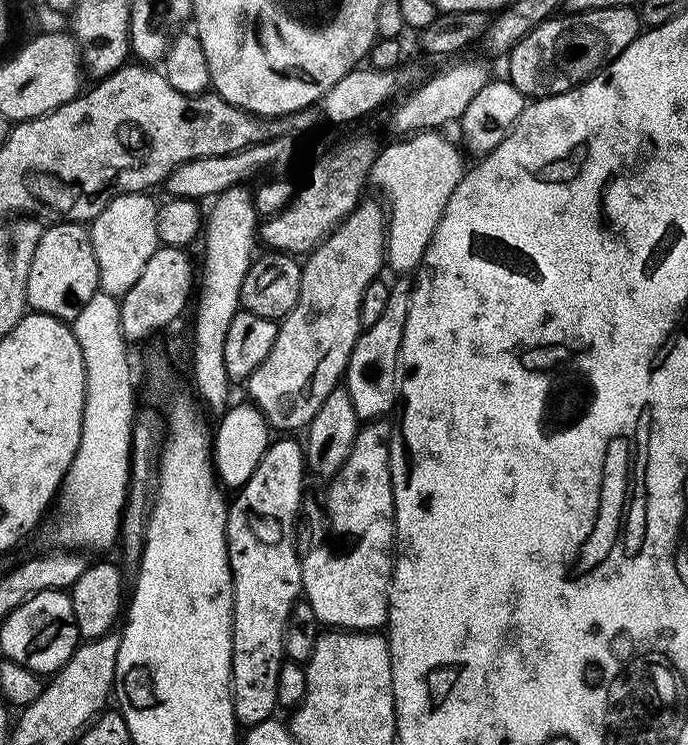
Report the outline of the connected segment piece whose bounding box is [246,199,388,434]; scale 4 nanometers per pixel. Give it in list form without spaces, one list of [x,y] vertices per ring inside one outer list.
[[[365,199],[318,247],[307,253],[302,264],[302,294],[298,298],[298,306],[294,306],[294,310],[290,310],[290,314],[279,321],[274,346],[270,346],[266,362],[262,362],[262,366],[258,366],[258,370],[254,370],[254,374],[250,374],[246,381],[247,399],[260,409],[273,429],[281,428],[284,431],[281,433],[284,434],[295,433],[292,432],[295,428],[307,429],[314,414],[318,414],[318,406],[322,406],[322,402],[326,402],[326,397],[330,395],[330,390],[337,388],[343,381],[354,342],[362,331],[362,294],[366,294],[366,286],[381,275],[380,267],[385,267],[387,247],[388,218],[385,205],[383,208],[382,205]]]

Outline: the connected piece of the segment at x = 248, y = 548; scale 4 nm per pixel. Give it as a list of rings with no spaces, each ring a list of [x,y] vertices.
[[[280,438],[269,443],[260,465],[239,489],[240,496],[228,505],[228,561],[232,567],[232,701],[234,714],[241,725],[251,726],[269,719],[280,692],[280,664],[285,659],[284,633],[292,617],[292,607],[301,599],[304,583],[298,547],[296,515],[304,500],[306,461],[299,439]]]

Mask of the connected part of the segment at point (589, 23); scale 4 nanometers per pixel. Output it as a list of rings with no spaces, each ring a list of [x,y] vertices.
[[[614,6],[606,10],[586,10],[551,16],[549,20],[543,20],[538,26],[534,26],[534,30],[530,30],[530,34],[526,34],[526,38],[522,38],[522,42],[518,42],[518,46],[514,46],[514,50],[508,53],[506,78],[525,98],[557,96],[569,92],[577,84],[589,80],[595,72],[600,72],[607,64],[614,62],[614,58],[618,58],[618,54],[622,54],[622,50],[626,50],[630,42],[640,37],[641,31],[640,14],[635,7]]]

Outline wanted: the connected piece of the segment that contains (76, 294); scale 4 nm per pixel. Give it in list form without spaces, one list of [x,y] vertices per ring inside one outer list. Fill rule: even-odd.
[[[56,222],[45,227],[30,262],[30,276],[26,278],[27,307],[70,322],[78,318],[82,306],[98,291],[98,258],[94,258],[91,231],[80,222]]]

